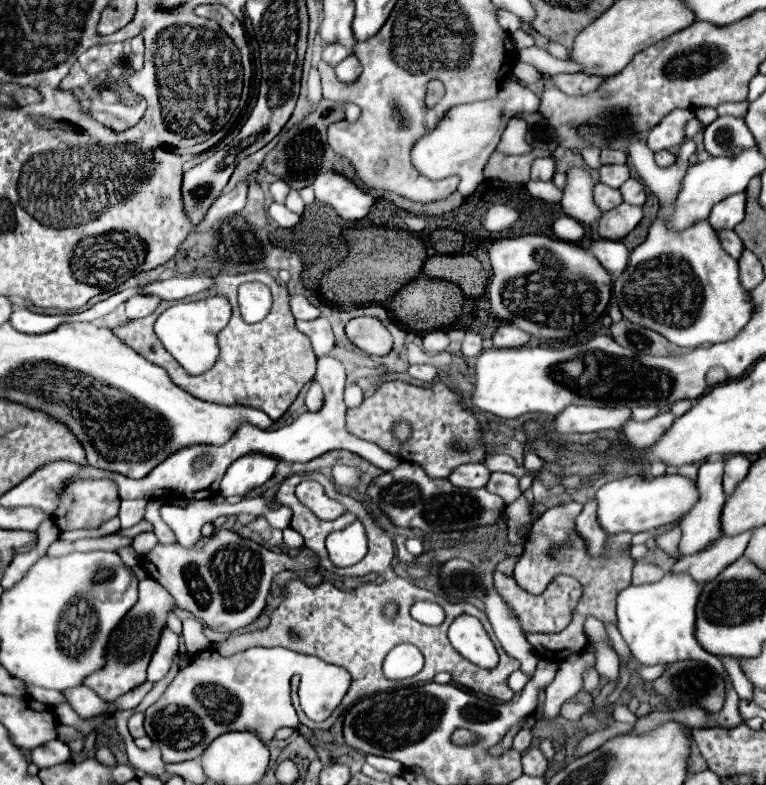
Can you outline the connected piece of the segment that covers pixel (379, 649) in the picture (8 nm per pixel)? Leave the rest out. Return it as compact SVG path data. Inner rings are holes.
M311 472L311 474L295 474L295 476L289 476L277 496L275 496L275 502L281 504L281 506L289 506L293 510L293 518L291 518L291 528L297 530L303 540L305 540L305 546L307 548L313 548L313 552L317 552L319 556L319 566L329 570L329 572L335 572L340 576L345 577L359 577L369 574L369 572L377 572L379 576L383 576L385 581L383 583L370 582L361 585L361 588L357 588L357 592L341 592L337 590L335 586L329 581L323 581L319 586L315 588L309 588L305 586L303 582L299 580L289 580L285 586L283 586L283 602L279 604L279 608L275 608L275 612L271 614L271 624L263 630L263 632L249 632L249 634L243 634L243 640L247 638L249 640L249 646L283 646L283 648L289 648L299 653L317 656L323 658L325 662L341 666L345 668L349 674L351 674L351 686L339 706L339 710L347 710L351 708L357 700L365 698L365 696L371 696L371 694L377 694L377 692L383 692L383 690L389 690L389 688L401 688L401 686L409 686L409 684L417 684L417 682L429 682L433 680L433 676L437 672L449 672L453 676L453 682L467 688L467 690L473 690L473 692L479 692L479 694L485 694L485 696L491 696L495 700L501 700L501 702L509 702L513 698L513 692L509 690L507 686L507 676L515 670L519 670L519 660L511 658L507 652L503 650L497 640L492 627L488 621L485 612L477 610L475 606L471 604L447 604L443 596L439 594L433 594L429 590L423 590L423 588L417 588L413 582L409 580L403 580L403 578L397 578L395 572L391 570L391 556L393 556L393 540L375 524L375 520L371 518L369 510L359 502L355 500L353 496L347 496L347 494L341 494L333 482L329 478L325 478L321 472ZM303 480L317 480L319 484L323 484L325 488L325 494L341 504L347 506L345 514L341 514L337 520L319 520L307 506L303 506L297 496L295 496L295 486ZM357 516L361 516L361 522L365 526L365 532L367 532L367 540L369 540L369 552L367 556L349 566L349 568L337 568L331 564L329 556L327 556L327 550L325 550L325 538L329 532L333 530L341 530L345 528L345 524L353 522ZM389 600L395 600L399 604L399 612L395 616L395 620L385 620L383 616L383 606L385 602ZM417 600L429 600L429 602L437 602L443 606L445 610L445 620L443 624L439 626L427 626L427 624L421 624L417 620L411 618L409 614L409 608L413 602ZM459 614L471 614L471 616L477 616L483 624L489 637L496 645L500 660L499 666L493 668L493 670L483 670L475 664L471 664L469 660L465 660L449 642L447 638L447 628L449 624L459 616ZM289 630L295 630L299 632L299 640L293 640L287 636ZM401 642L411 642L415 646L421 648L423 656L425 656L425 666L419 674L415 674L413 678L407 678L407 680L401 680L401 682L395 682L395 680L389 680L385 678L383 674L383 660L387 656L387 652L391 648L395 648L397 644Z

